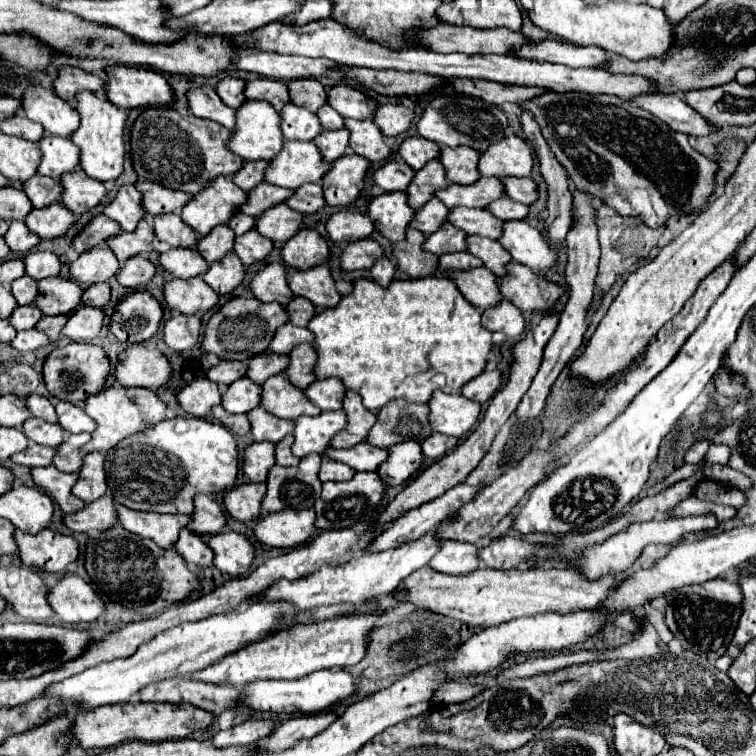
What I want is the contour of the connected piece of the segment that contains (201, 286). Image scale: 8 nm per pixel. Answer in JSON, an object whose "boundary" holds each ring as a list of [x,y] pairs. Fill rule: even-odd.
{"boundary":[[[200,276],[192,280],[170,278],[162,290],[168,308],[182,314],[200,314],[218,304],[218,294]]]}

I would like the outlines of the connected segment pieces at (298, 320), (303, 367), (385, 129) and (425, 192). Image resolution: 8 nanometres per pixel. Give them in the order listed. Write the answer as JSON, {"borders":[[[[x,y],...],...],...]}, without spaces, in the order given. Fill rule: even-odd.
{"borders":[[[[300,296],[290,300],[290,304],[286,306],[286,312],[290,316],[290,322],[296,326],[306,326],[308,320],[316,314],[314,306],[306,298],[300,298]]],[[[298,344],[296,348],[292,348],[290,356],[290,364],[284,370],[284,374],[288,376],[288,380],[296,386],[296,388],[306,388],[308,384],[312,384],[316,380],[312,366],[316,362],[316,352],[312,348],[312,344]]],[[[386,104],[386,106],[378,106],[376,112],[374,112],[374,124],[380,128],[380,132],[384,136],[398,136],[402,134],[404,130],[408,130],[410,122],[414,118],[414,112],[404,108],[404,106],[392,106],[392,104]]],[[[430,160],[424,168],[416,172],[412,178],[412,184],[408,184],[406,194],[408,194],[408,204],[412,208],[420,208],[424,202],[434,198],[434,192],[446,186],[446,172],[444,166],[438,160]]]]}

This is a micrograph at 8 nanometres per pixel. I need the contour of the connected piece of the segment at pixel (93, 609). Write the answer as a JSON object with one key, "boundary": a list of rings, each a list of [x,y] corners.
{"boundary":[[[66,574],[48,588],[48,604],[68,624],[90,622],[104,612],[104,600],[88,582],[74,574]]]}

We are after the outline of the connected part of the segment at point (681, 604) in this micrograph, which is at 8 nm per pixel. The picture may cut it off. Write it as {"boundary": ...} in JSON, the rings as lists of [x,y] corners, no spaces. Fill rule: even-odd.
{"boundary":[[[724,578],[708,580],[704,584],[692,584],[692,588],[680,588],[666,596],[666,626],[670,632],[682,642],[684,650],[706,656],[714,662],[722,656],[734,636],[738,618],[740,618],[740,602],[742,592],[736,582],[728,582]]]}

